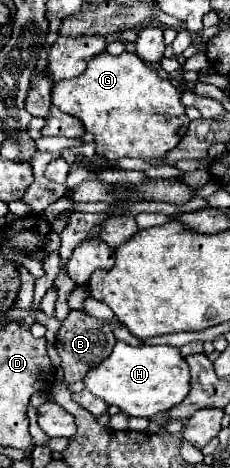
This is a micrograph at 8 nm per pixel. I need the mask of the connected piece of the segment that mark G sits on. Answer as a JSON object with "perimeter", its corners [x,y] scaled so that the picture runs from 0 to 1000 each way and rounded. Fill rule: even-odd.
{"perimeter":[[[435,111],[383,132],[383,145],[313,167],[313,171],[252,171],[226,179],[226,222],[287,244],[313,244],[357,256],[374,282],[400,282],[426,303],[417,329],[443,333],[478,355],[504,350],[513,338],[574,333],[574,338],[713,338],[722,325],[774,312],[783,291],[800,291],[800,274],[817,274],[826,256],[800,239],[800,222],[783,218],[783,192],[765,192],[722,167],[687,167],[678,145],[626,137],[583,111],[530,111],[522,120],[487,120],[470,111]]]}

